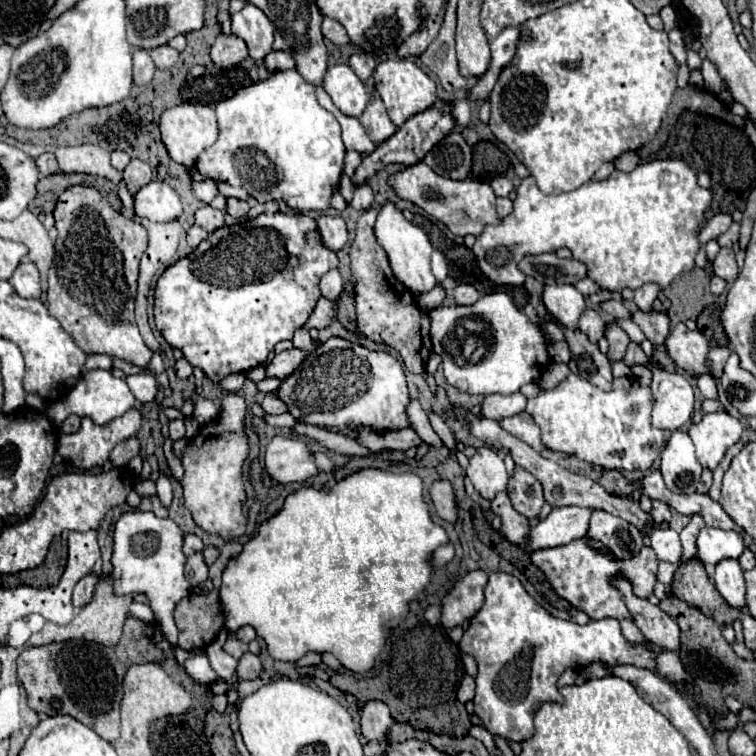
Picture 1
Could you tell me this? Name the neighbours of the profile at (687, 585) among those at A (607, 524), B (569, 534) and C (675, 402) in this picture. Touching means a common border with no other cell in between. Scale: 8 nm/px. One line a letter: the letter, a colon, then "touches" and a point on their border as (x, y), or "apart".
A: apart
B: apart
C: apart

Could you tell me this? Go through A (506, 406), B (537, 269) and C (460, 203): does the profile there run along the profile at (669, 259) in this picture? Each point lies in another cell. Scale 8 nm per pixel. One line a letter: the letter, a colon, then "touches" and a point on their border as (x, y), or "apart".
A: apart
B: touches (533, 255)
C: touches (489, 224)

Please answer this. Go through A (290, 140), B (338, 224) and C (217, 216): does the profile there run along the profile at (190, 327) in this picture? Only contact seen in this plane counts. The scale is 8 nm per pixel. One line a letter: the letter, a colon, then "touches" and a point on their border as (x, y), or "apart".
A: touches (299, 212)
B: touches (321, 237)
C: touches (217, 228)

